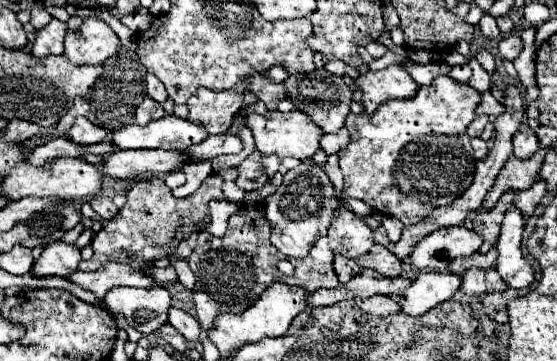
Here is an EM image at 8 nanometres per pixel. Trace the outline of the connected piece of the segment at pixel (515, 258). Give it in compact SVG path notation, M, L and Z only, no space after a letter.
M511 206L505 212L501 224L501 236L495 246L499 250L499 258L495 264L497 272L511 288L527 288L535 280L531 264L523 258L521 252L523 226L525 226L525 216L515 206Z

